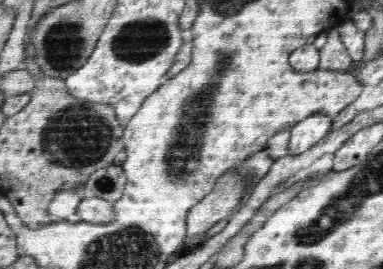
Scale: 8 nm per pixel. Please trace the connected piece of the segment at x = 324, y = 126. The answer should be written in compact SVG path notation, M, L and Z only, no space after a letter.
M323 113L308 116L290 128L288 154L297 156L309 148L313 148L319 140L323 140L331 132L333 119Z

